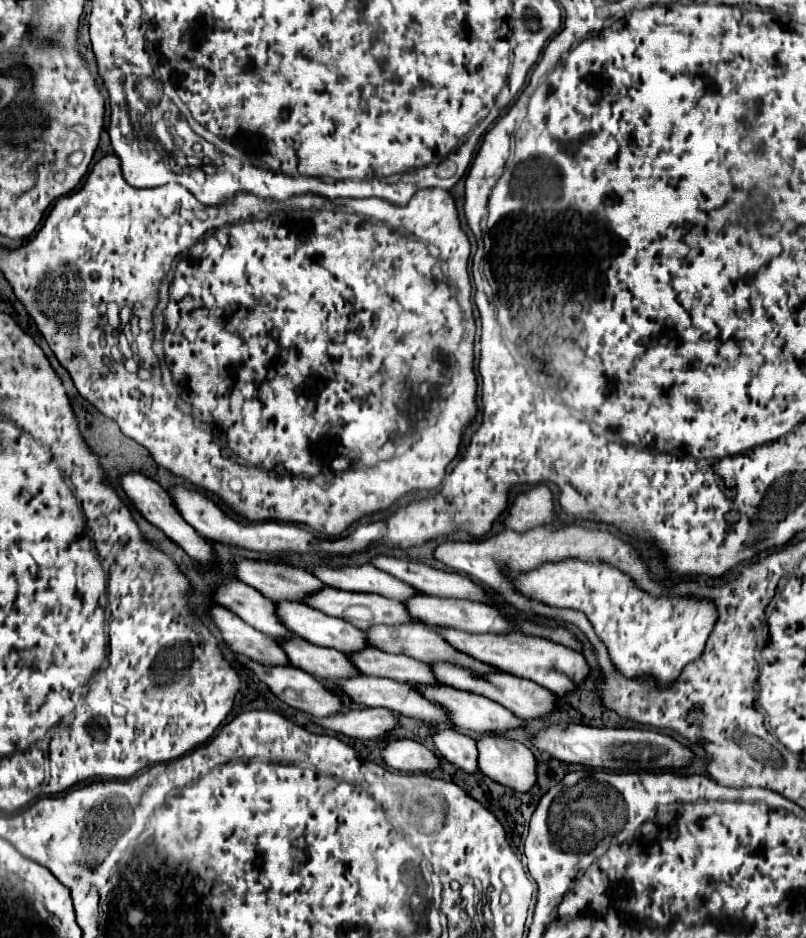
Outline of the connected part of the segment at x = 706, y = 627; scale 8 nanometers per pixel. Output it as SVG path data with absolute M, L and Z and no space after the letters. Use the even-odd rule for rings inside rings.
M568 559L562 563L546 563L534 571L528 571L526 575L520 575L516 579L516 587L526 597L538 599L552 607L570 607L582 611L594 629L598 631L598 637L606 643L610 651L612 663L626 675L626 677L640 677L644 673L654 675L660 687L670 685L682 669L698 659L704 651L706 639L714 627L716 621L716 607L706 599L690 599L690 597L650 597L642 589L638 589L628 575L618 571L612 565L604 563L586 563L578 559Z

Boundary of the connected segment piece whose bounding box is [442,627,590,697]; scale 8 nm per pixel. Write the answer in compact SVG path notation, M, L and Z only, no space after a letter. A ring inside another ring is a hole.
M448 627L448 629L442 629L442 637L450 645L454 645L458 651L468 653L474 659L488 663L488 665L494 665L500 671L506 671L510 675L530 679L530 681L550 689L558 697L566 697L570 691L574 691L590 675L590 667L588 667L582 653L576 653L576 651L566 649L562 645L556 645L548 639L526 635L522 631L512 631L510 635L470 635L470 633Z

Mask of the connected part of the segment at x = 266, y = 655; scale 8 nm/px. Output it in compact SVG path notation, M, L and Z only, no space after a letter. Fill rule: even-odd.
M214 605L210 609L210 615L218 631L222 633L222 639L230 645L234 653L246 655L248 659L254 659L266 665L278 665L278 663L290 665L290 661L286 659L286 653L282 651L282 647L278 647L278 643L274 643L272 637L250 627L226 607Z

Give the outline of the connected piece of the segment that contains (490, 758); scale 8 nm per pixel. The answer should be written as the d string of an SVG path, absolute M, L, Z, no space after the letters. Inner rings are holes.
M488 733L480 735L476 745L484 775L516 793L528 793L536 785L536 759L524 743Z

